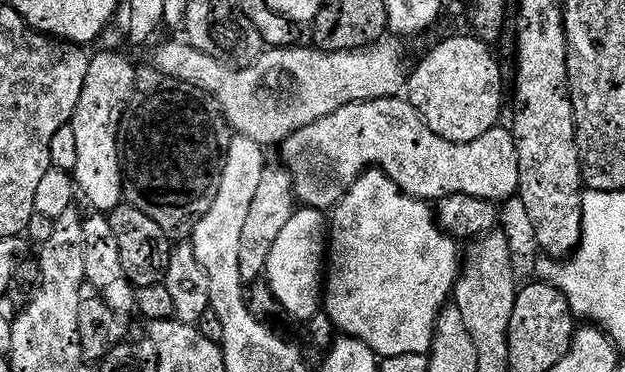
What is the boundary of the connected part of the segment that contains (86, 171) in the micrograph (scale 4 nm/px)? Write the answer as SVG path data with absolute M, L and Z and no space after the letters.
M117 51L100 52L91 58L84 93L70 121L76 133L76 169L72 172L77 190L98 211L109 213L124 202L123 158L120 154L120 128L127 106L136 90L136 69Z

